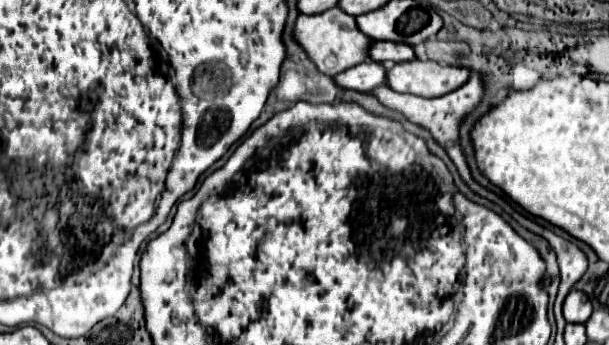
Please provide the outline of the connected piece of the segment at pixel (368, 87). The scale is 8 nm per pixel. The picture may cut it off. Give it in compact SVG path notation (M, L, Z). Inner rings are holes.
M378 61L360 63L352 69L346 69L344 73L338 73L334 81L340 87L348 87L356 91L372 91L380 85L386 85L386 67Z

